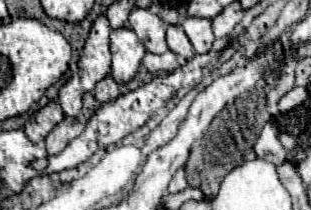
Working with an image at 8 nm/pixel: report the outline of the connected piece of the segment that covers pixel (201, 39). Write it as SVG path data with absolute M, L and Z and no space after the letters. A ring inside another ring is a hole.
M186 18L182 28L184 28L186 36L190 38L190 42L192 42L192 46L194 46L194 50L198 54L210 52L212 42L214 42L210 20L204 20L204 18Z

